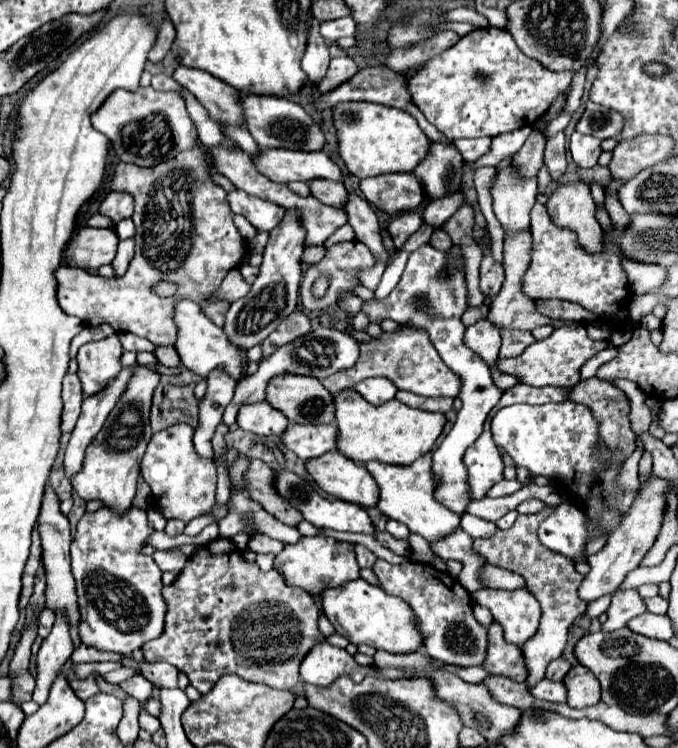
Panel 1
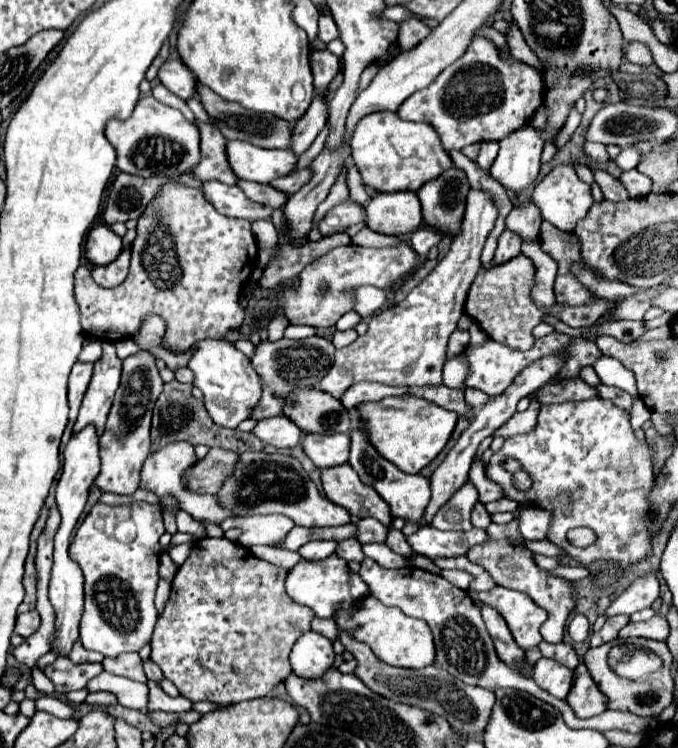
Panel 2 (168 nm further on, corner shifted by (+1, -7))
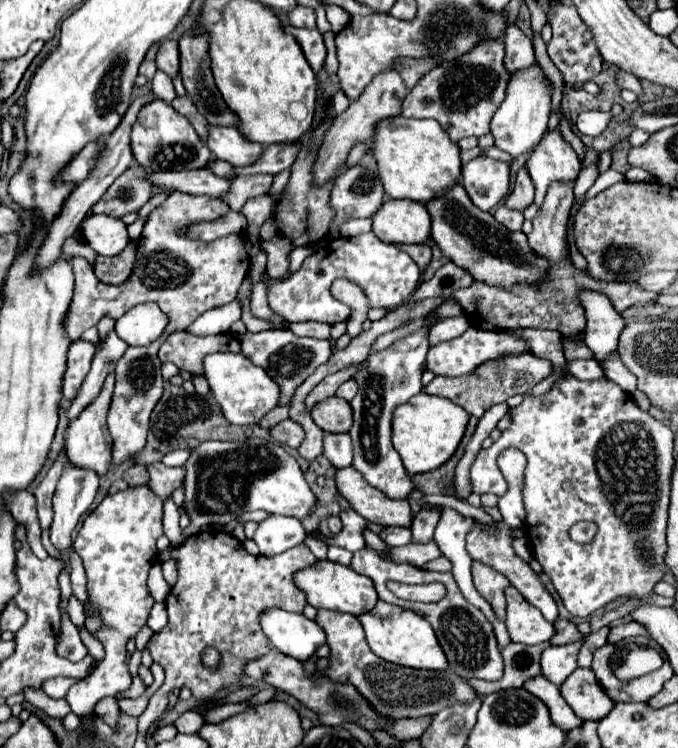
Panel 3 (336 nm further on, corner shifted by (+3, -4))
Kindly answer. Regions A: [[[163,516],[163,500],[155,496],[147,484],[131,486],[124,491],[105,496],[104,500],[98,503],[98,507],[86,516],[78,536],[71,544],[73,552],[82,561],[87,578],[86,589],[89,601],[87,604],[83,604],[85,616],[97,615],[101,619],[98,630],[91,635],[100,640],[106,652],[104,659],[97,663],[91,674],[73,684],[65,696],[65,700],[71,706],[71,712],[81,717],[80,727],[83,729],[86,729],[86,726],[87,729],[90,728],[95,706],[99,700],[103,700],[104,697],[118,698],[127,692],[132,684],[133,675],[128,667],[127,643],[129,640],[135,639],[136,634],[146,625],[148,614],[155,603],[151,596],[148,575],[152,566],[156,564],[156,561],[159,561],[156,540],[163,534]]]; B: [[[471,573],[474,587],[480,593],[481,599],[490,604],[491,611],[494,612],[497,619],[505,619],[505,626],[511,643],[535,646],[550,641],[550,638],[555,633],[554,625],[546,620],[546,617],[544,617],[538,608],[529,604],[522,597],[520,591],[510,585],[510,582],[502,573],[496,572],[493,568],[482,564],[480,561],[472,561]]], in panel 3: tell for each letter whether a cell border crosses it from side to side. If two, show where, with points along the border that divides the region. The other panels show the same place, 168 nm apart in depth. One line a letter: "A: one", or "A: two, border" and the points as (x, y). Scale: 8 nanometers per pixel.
A: one
B: two, border (509, 584), (503, 591), (506, 602), (505, 618)

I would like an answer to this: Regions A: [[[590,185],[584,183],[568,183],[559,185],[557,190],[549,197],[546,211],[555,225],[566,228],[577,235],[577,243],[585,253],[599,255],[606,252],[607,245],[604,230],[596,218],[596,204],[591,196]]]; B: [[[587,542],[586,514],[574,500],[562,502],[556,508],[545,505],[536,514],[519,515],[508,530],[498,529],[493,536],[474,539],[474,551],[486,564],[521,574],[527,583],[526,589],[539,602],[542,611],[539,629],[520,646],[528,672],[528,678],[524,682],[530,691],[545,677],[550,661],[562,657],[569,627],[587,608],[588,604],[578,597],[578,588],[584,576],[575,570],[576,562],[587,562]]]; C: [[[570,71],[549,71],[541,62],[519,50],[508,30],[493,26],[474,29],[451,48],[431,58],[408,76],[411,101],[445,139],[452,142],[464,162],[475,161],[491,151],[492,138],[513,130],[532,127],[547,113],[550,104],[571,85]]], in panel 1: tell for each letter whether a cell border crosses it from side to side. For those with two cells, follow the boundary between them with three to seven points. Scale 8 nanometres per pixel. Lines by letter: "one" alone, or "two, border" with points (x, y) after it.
A: one
B: two, border (555, 508), (537, 527), (538, 540), (546, 547), (571, 558), (574, 563)
C: two, border (491, 138), (487, 136), (457, 138), (452, 142)

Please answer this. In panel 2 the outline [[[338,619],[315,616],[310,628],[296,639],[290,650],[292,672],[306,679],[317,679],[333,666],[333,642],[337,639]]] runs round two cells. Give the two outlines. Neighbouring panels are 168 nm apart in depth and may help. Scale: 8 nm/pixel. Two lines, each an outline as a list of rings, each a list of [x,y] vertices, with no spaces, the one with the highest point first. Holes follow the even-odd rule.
[[[315,616],[314,619],[312,619],[310,629],[311,631],[328,637],[330,641],[334,642],[334,640],[337,639],[337,626],[338,619],[336,618],[323,619],[321,617]]]
[[[306,628],[290,650],[292,672],[306,679],[317,679],[333,666],[333,642],[324,635]]]

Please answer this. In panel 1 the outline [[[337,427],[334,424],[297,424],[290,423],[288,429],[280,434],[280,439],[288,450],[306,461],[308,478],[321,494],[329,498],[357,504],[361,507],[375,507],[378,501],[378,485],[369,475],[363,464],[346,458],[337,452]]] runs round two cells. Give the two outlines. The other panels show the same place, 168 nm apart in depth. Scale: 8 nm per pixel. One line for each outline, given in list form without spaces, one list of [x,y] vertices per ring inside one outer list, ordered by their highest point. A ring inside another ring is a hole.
[[[290,423],[280,434],[280,439],[288,450],[301,460],[308,461],[325,452],[336,449],[337,427],[334,424]]]
[[[337,449],[306,461],[305,470],[308,478],[321,494],[329,498],[357,504],[361,507],[375,507],[378,501],[378,485],[373,476],[369,475],[363,464],[346,458]]]

